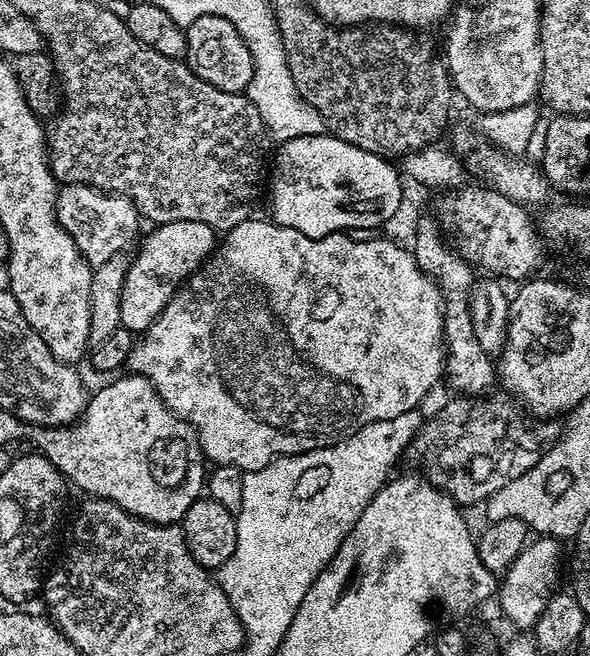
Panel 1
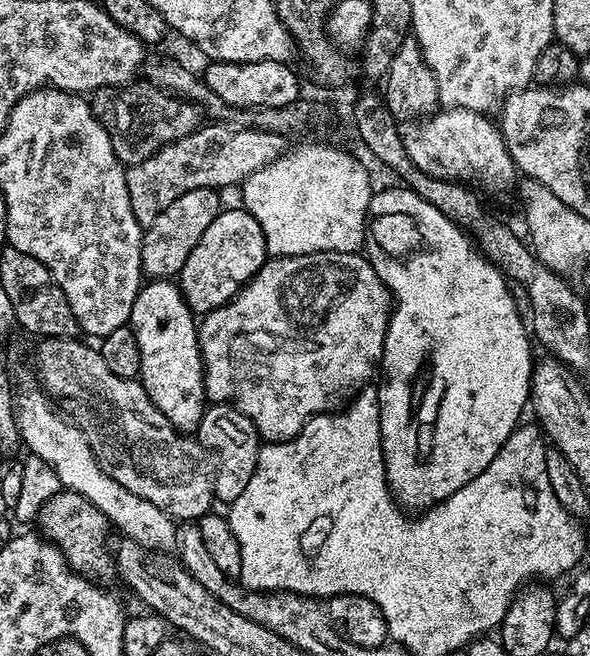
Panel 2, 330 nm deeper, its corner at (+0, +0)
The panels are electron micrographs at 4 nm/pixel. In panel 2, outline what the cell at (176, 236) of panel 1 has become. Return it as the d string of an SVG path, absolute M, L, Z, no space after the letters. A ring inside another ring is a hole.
M243 206L225 207L214 218L214 222L210 222L202 238L198 238L198 246L190 250L190 258L186 258L186 266L182 266L180 271L178 287L188 309L193 314L213 312L238 295L267 259L268 247L255 215L247 212Z

